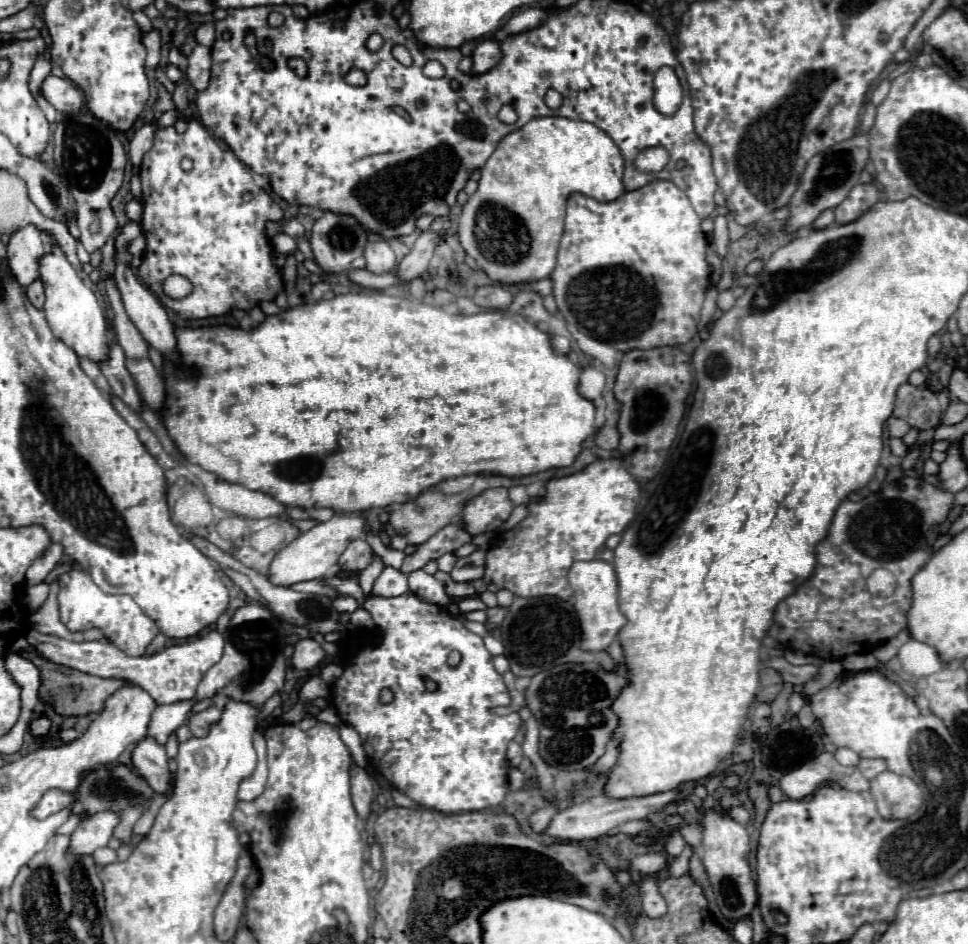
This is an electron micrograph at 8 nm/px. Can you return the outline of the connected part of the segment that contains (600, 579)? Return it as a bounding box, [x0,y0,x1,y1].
[568,559,626,651]

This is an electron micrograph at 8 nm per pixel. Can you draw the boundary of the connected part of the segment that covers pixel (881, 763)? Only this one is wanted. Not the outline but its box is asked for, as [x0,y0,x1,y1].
[858,759,886,779]

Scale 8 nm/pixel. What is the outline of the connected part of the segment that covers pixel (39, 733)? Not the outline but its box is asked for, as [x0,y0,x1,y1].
[32,717,50,743]

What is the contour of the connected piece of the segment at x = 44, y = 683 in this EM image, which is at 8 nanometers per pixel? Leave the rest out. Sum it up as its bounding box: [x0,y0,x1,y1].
[18,651,124,717]

